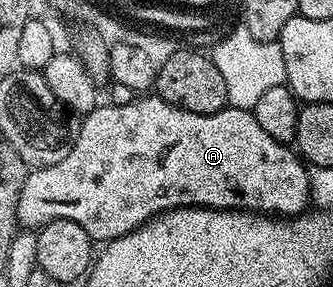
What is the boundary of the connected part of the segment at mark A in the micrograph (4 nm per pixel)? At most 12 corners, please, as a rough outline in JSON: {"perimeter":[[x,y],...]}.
{"perimeter":[[251,111],[83,116],[16,222],[93,241],[165,211],[295,217],[309,168]]}

